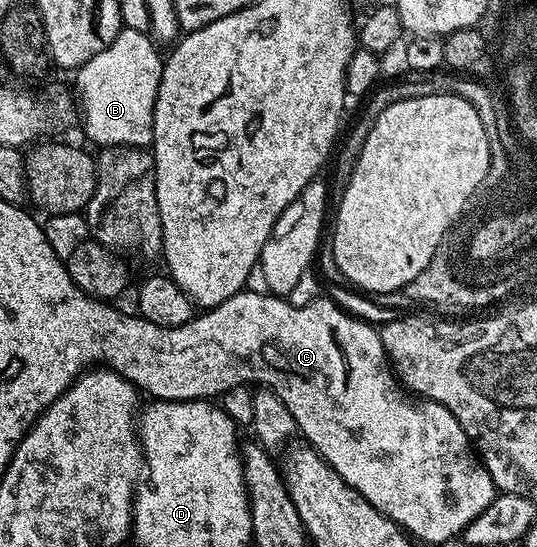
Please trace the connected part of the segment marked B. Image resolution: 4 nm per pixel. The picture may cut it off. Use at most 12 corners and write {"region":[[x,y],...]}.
{"region":[[124,27],[77,68],[95,148],[149,148],[164,66]]}

